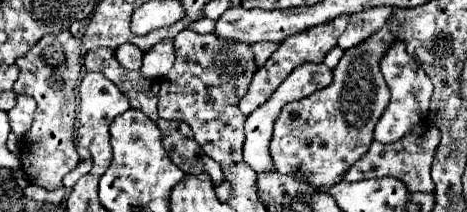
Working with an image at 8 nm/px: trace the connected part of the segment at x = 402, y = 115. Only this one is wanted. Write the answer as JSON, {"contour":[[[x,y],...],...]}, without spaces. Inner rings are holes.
{"contour":[[[396,41],[382,57],[382,75],[390,87],[392,97],[390,97],[390,105],[386,107],[386,111],[382,113],[382,117],[374,127],[374,141],[396,143],[406,133],[410,133],[412,127],[420,123],[428,113],[428,105],[432,97],[432,81],[424,73],[424,69],[418,65],[418,61],[406,53],[406,45],[402,41]]]}

